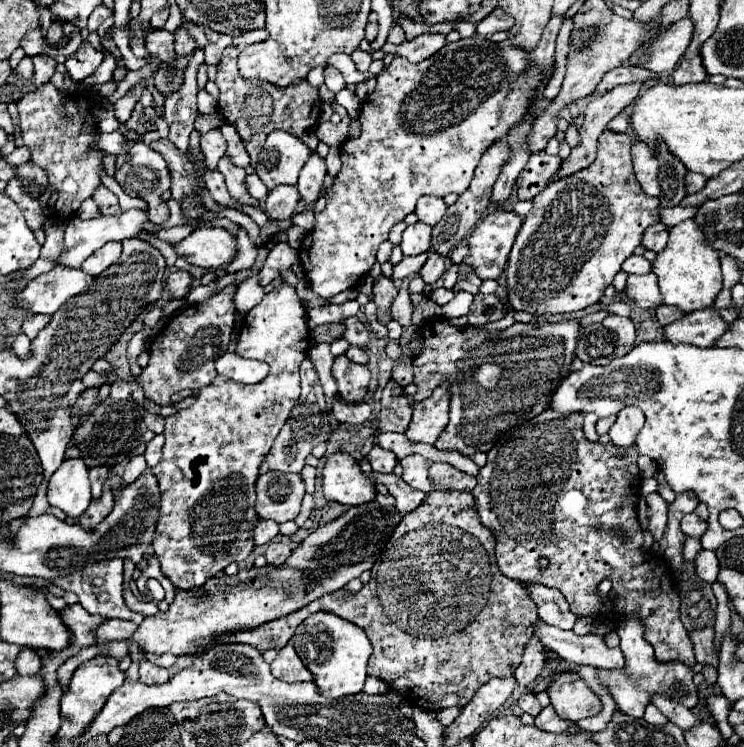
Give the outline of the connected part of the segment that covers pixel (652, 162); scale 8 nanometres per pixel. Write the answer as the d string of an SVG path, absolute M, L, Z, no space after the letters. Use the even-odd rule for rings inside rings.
M635 142L631 148L637 182L643 192L659 198L661 208L679 206L685 198L685 174L687 168L667 152L663 144L651 150L645 142Z

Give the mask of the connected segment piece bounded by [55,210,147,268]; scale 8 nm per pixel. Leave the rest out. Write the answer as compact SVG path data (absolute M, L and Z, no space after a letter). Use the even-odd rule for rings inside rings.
M129 210L121 212L119 216L97 216L91 220L81 220L81 218L71 218L69 226L65 228L65 238L63 238L63 250L59 258L55 260L55 266L67 266L67 268L81 268L81 264L89 258L91 252L101 248L105 242L111 240L125 240L125 238L135 238L143 230L143 222L147 220L147 214L141 210Z

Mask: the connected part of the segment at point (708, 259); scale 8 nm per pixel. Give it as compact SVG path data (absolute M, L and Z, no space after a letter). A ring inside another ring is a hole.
M689 218L669 228L669 242L661 252L657 252L657 258L653 262L653 274L659 278L663 302L673 304L683 312L695 312L711 306L711 302L723 288L719 258L719 250L715 250L707 242L703 230L695 224L695 220Z

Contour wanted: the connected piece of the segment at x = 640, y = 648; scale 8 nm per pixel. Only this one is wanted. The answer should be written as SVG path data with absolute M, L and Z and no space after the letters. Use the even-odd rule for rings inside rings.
M629 618L629 620L623 620L617 624L617 634L621 638L621 650L627 658L627 666L623 670L599 670L597 676L599 676L601 686L605 686L609 690L609 694L613 696L613 700L617 702L621 712L625 712L625 714L636 719L643 718L645 706L649 704L651 694L655 694L655 692L665 694L671 700L675 700L687 708L697 706L699 696L697 696L697 686L693 682L695 672L689 666L685 666L683 662L659 664L655 660L653 648L643 638L643 630L645 628L635 618Z

